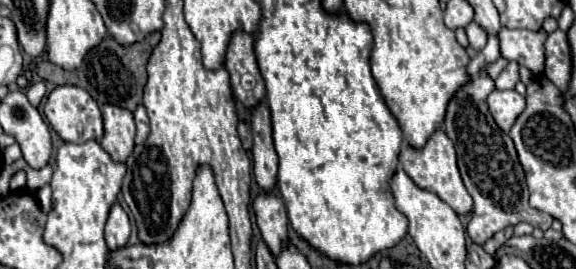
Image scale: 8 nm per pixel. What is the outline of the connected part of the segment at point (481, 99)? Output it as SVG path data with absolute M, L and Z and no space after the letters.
M483 73L479 79L467 83L449 103L445 115L445 133L455 143L457 165L463 177L463 183L473 197L475 209L471 213L471 221L467 225L467 233L473 243L483 245L497 231L505 227L515 227L521 221L531 223L533 227L549 229L553 217L537 211L529 205L529 189L525 183L525 173L521 171L521 163L517 159L517 151L513 141L503 139L503 131L497 127L487 109L487 97L495 89L495 83Z

